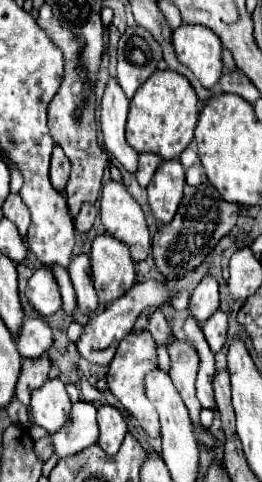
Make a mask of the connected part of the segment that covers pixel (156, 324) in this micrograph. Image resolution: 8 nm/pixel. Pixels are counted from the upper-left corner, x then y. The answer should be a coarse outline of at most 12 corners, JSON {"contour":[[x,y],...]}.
{"contour":[[156,309],[146,331],[158,345],[168,345],[174,335],[164,313]]}

